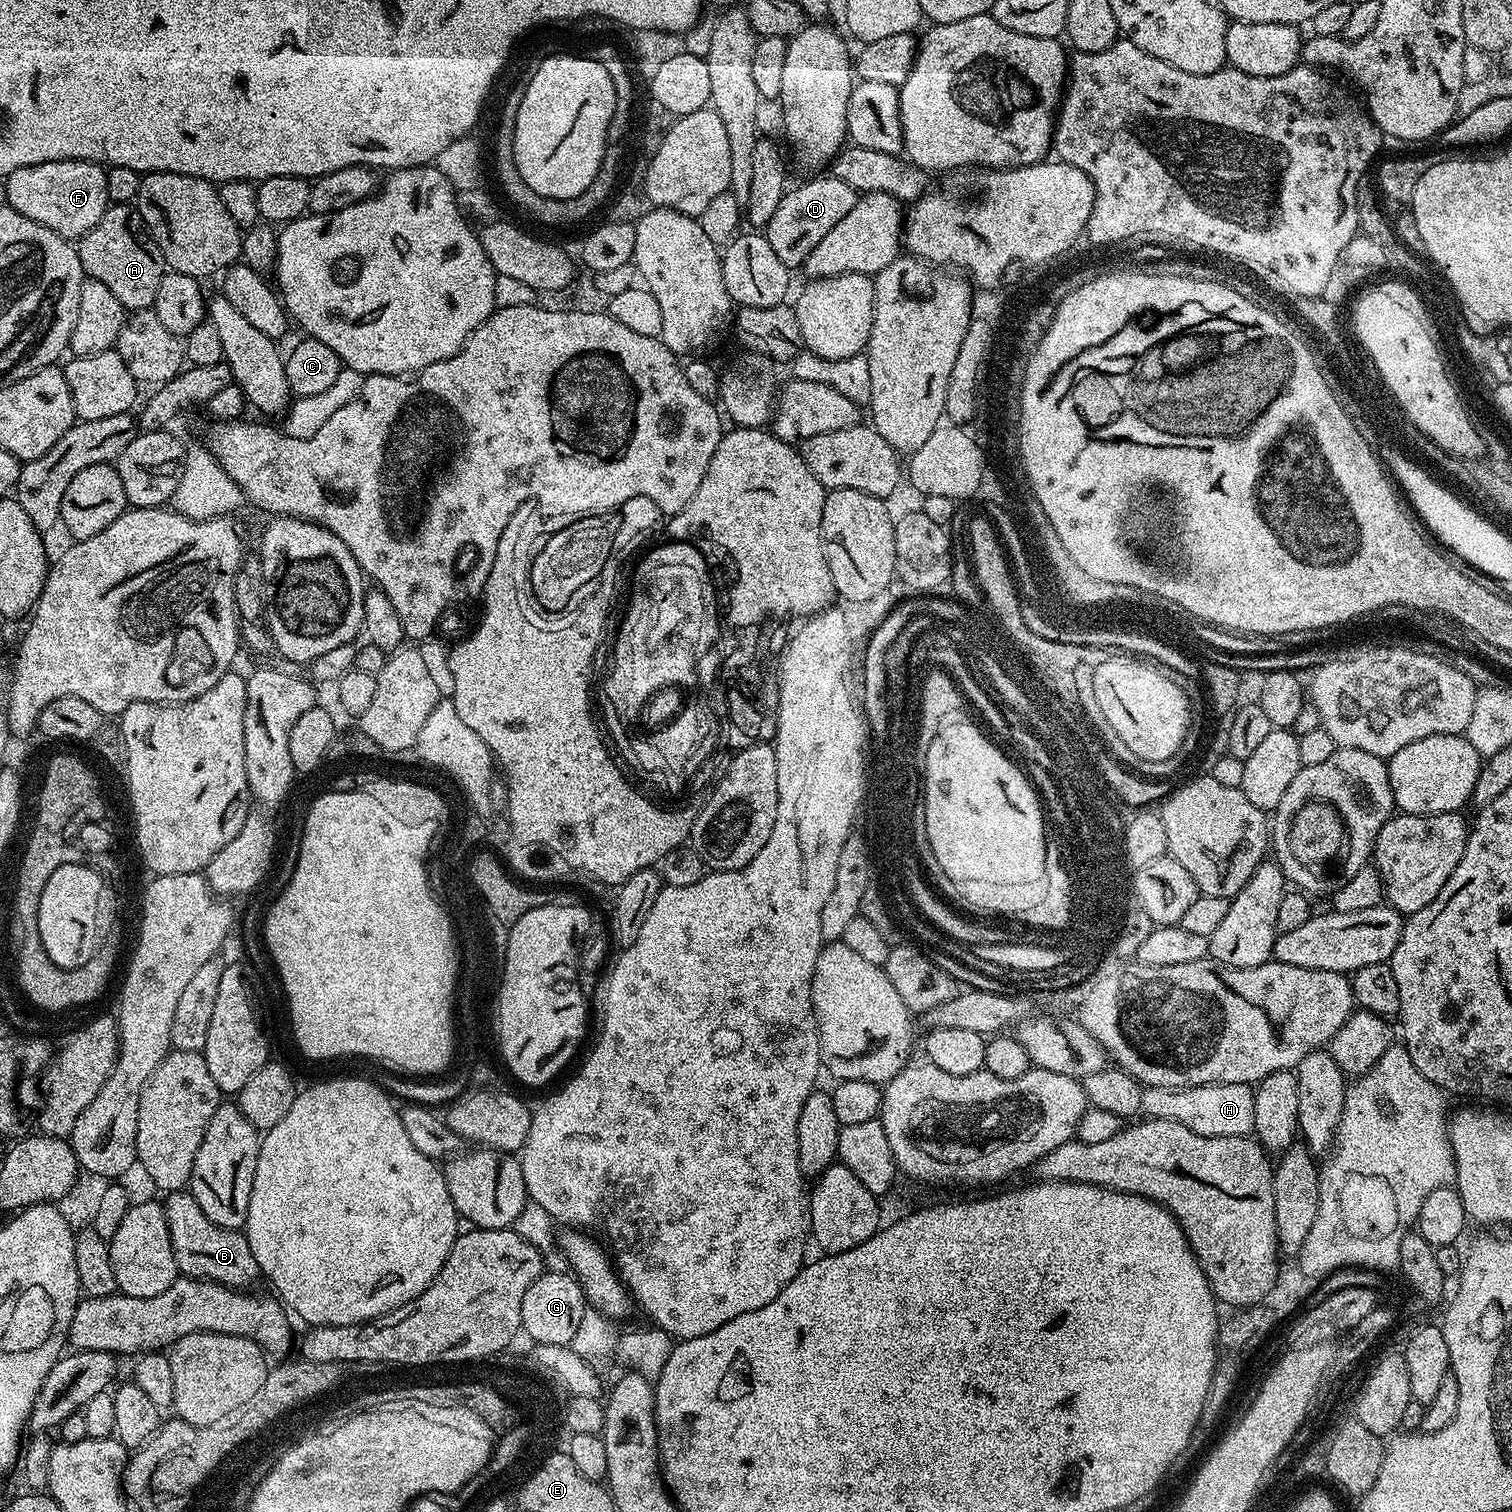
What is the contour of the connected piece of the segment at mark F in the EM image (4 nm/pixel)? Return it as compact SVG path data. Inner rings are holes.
M55 160L14 170L6 178L6 194L8 195L7 207L18 210L18 214L30 218L30 222L38 222L46 226L46 230L54 230L54 234L64 236L70 241L85 236L110 206L106 194L106 171L91 160Z

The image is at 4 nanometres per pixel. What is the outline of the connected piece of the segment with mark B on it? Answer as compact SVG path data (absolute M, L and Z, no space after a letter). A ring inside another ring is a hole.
M181 1190L171 1193L163 1201L163 1206L170 1230L170 1240L174 1246L176 1266L183 1275L190 1276L193 1280L209 1280L210 1282L225 1284L227 1288L239 1288L241 1290L251 1289L255 1285L252 1283L261 1279L258 1262L254 1262L254 1254L250 1254L248 1237L244 1235L243 1231L235 1228L223 1228L210 1222L210 1218L206 1218L206 1214L202 1214L202 1206L198 1206L198 1202L192 1196L191 1191Z

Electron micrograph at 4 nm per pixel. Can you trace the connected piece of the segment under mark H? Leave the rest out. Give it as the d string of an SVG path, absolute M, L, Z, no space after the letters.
M1207 1084L1193 1088L1144 1088L1140 1112L1153 1120L1173 1120L1203 1136L1252 1136L1254 1088L1250 1084Z

